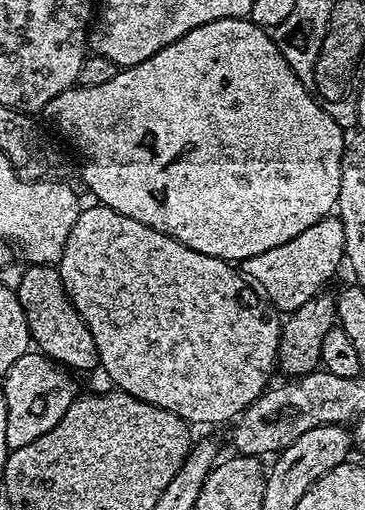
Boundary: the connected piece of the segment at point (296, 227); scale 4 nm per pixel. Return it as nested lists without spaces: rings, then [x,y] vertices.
[[[249,18],[213,20],[200,26],[198,30],[188,30],[184,38],[164,46],[164,50],[152,54],[152,58],[136,66],[121,69],[114,78],[100,86],[75,86],[56,94],[56,98],[46,104],[44,112],[87,156],[86,165],[82,168],[82,180],[97,203],[128,218],[136,218],[136,222],[144,222],[144,226],[152,226],[152,230],[160,230],[174,240],[179,240],[184,246],[200,250],[200,254],[231,262],[247,260],[252,258],[252,254],[264,254],[264,250],[281,246],[283,242],[296,238],[296,234],[304,234],[308,226],[320,222],[328,215],[328,210],[338,207],[342,154],[348,147],[347,133],[336,122],[332,122],[328,114],[324,114],[312,94],[308,94],[304,82],[295,77],[292,66],[288,66],[284,54],[280,54],[273,35],[267,29],[253,24]]]

